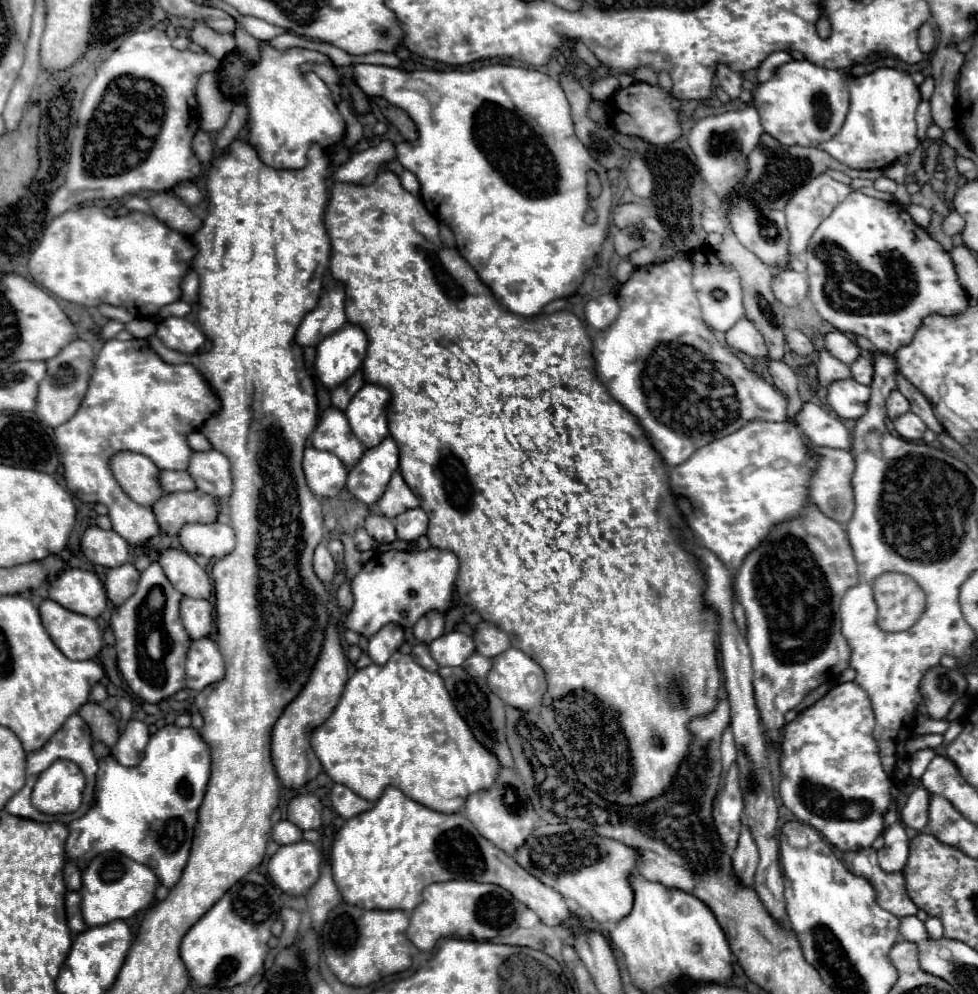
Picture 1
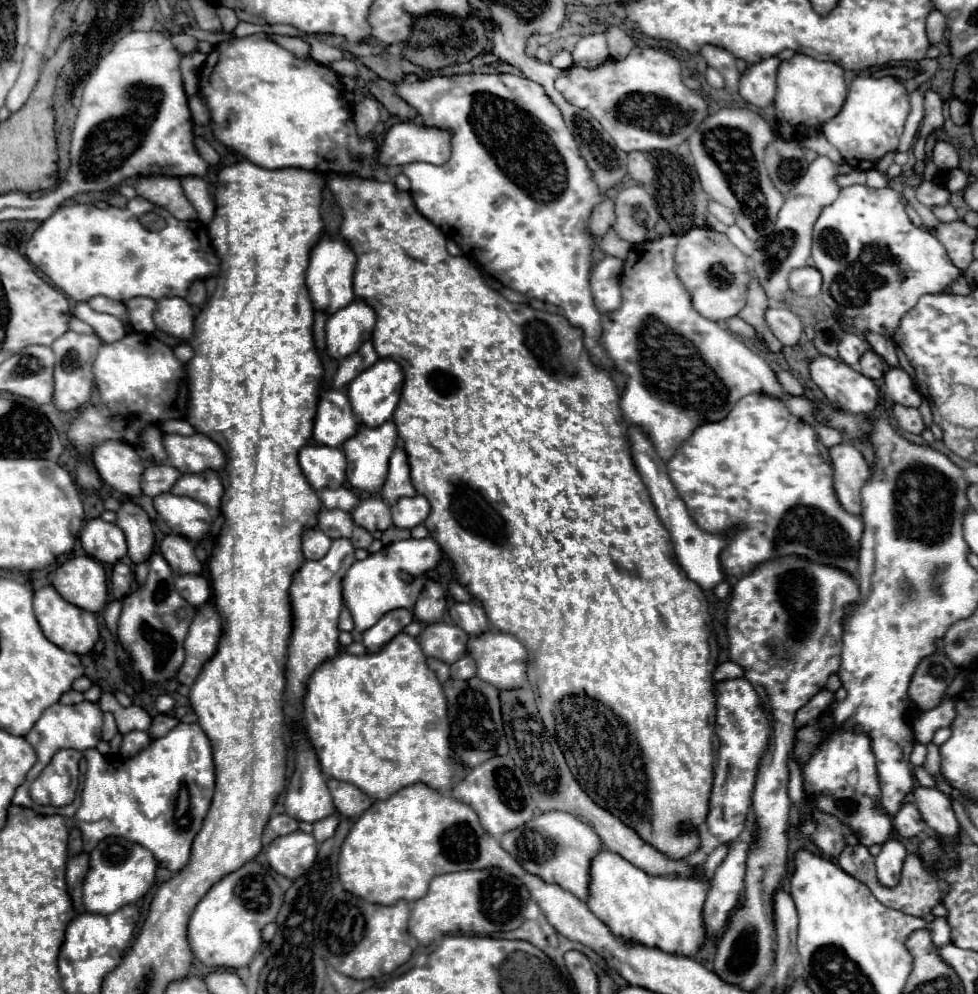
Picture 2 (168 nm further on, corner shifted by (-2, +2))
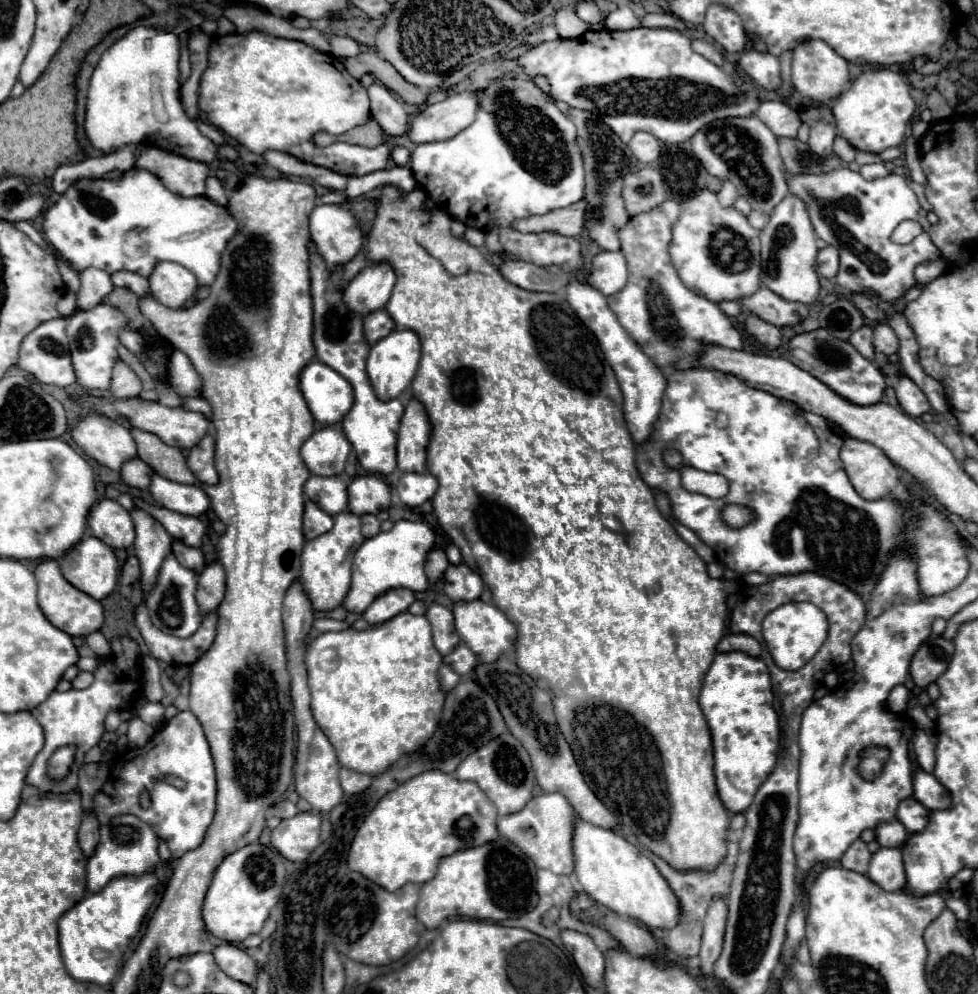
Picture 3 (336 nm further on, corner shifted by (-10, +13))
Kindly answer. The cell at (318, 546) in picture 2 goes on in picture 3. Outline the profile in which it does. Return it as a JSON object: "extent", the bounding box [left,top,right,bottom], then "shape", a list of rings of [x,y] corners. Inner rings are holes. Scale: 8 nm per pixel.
{"extent":[303,500,333,540],"shape":[[[311,500],[305,502],[303,534],[307,540],[317,538],[319,534],[325,534],[327,530],[331,530],[331,522],[333,522],[333,518],[327,512],[323,512],[321,508],[317,508],[315,502],[311,502]]]}

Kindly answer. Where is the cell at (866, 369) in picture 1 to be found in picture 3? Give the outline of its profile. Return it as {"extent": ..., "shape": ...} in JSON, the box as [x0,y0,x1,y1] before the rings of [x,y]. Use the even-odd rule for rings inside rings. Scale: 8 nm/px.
{"extent":[873,324,899,356],"shape":[[[877,324],[875,326],[875,338],[873,338],[873,346],[877,352],[885,354],[885,356],[893,356],[899,350],[899,340],[897,334],[893,332],[893,328],[889,324]]]}

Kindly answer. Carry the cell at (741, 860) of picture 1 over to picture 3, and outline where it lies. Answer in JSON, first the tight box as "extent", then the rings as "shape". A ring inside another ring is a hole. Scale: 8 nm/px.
{"extent":[699,898,727,976],"shape":[[[715,898],[709,906],[707,918],[705,918],[705,928],[703,928],[703,944],[699,952],[699,968],[705,976],[711,976],[713,964],[721,954],[723,948],[723,930],[727,922],[727,904],[721,898]]]}

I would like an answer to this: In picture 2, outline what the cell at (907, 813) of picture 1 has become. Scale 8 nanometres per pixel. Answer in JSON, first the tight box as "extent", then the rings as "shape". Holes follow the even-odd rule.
{"extent":[895,803,925,837],"shape":[[[905,803],[899,813],[895,815],[895,829],[899,831],[901,837],[915,837],[925,831],[925,821],[917,809],[915,803]]]}

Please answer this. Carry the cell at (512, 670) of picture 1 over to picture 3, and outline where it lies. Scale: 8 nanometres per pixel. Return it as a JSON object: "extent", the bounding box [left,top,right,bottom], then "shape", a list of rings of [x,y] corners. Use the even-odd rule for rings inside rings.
{"extent":[453,600,517,662],"shape":[[[459,600],[453,604],[453,620],[457,634],[461,640],[479,656],[481,662],[495,662],[499,654],[513,652],[517,630],[515,624],[493,604],[485,604],[483,600]]]}

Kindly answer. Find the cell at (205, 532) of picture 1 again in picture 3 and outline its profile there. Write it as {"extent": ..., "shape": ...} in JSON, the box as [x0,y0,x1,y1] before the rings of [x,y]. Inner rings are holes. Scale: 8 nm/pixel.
{"extent":[149,474,209,516],"shape":[[[159,474],[151,476],[149,492],[157,504],[179,514],[201,516],[209,508],[209,498],[199,486],[171,482]]]}

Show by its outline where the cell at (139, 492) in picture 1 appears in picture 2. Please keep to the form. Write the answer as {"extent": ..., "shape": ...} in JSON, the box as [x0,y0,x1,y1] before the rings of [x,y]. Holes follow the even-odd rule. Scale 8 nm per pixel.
{"extent":[93,441,145,497],"shape":[[[105,441],[93,451],[93,463],[101,479],[115,491],[127,497],[141,497],[141,477],[145,471],[143,459],[131,445]]]}

